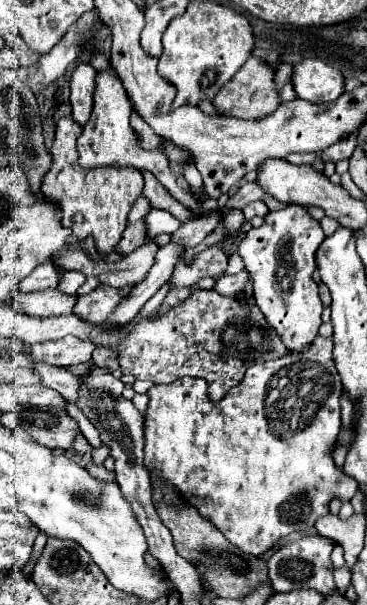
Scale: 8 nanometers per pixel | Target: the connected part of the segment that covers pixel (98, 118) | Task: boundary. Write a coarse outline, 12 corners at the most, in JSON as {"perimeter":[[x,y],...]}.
{"perimeter":[[112,71],[96,73],[80,165],[148,169],[190,211],[186,179],[138,145],[132,107]]}

